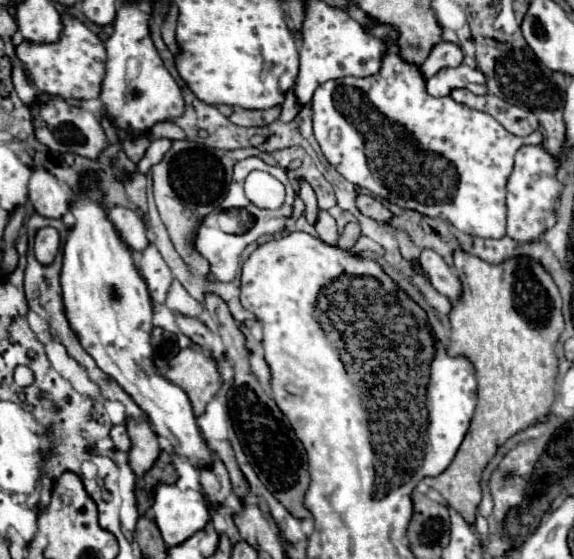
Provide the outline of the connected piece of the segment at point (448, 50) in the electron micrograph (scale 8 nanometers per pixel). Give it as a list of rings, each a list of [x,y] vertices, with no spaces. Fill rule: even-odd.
[[[439,41],[439,43],[431,49],[431,53],[429,53],[427,61],[423,63],[421,71],[423,71],[425,77],[429,79],[429,77],[433,77],[433,73],[437,73],[439,69],[443,69],[443,67],[453,67],[453,65],[461,65],[461,61],[463,61],[463,51],[461,51],[461,47],[459,47],[457,43]]]

